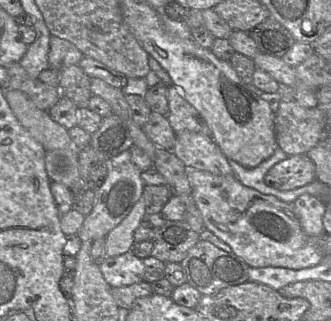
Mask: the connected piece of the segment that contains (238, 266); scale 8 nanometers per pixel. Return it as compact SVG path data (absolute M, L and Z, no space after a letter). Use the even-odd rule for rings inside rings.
M199 239L180 262L186 283L202 295L248 281L248 264L233 252L226 252L207 240Z

